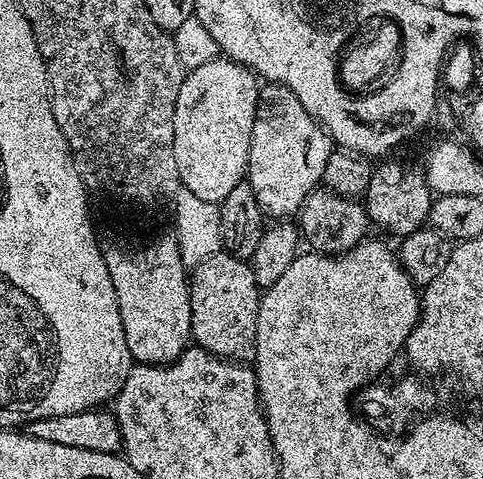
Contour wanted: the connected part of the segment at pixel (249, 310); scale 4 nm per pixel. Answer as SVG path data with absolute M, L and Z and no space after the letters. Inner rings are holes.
M225 252L208 256L199 266L193 267L188 278L190 284L190 332L193 341L203 350L214 354L217 358L229 358L232 362L249 363L254 357L256 348L256 320L258 319L258 299L260 287L256 284L256 276L252 272L249 261L237 258Z

